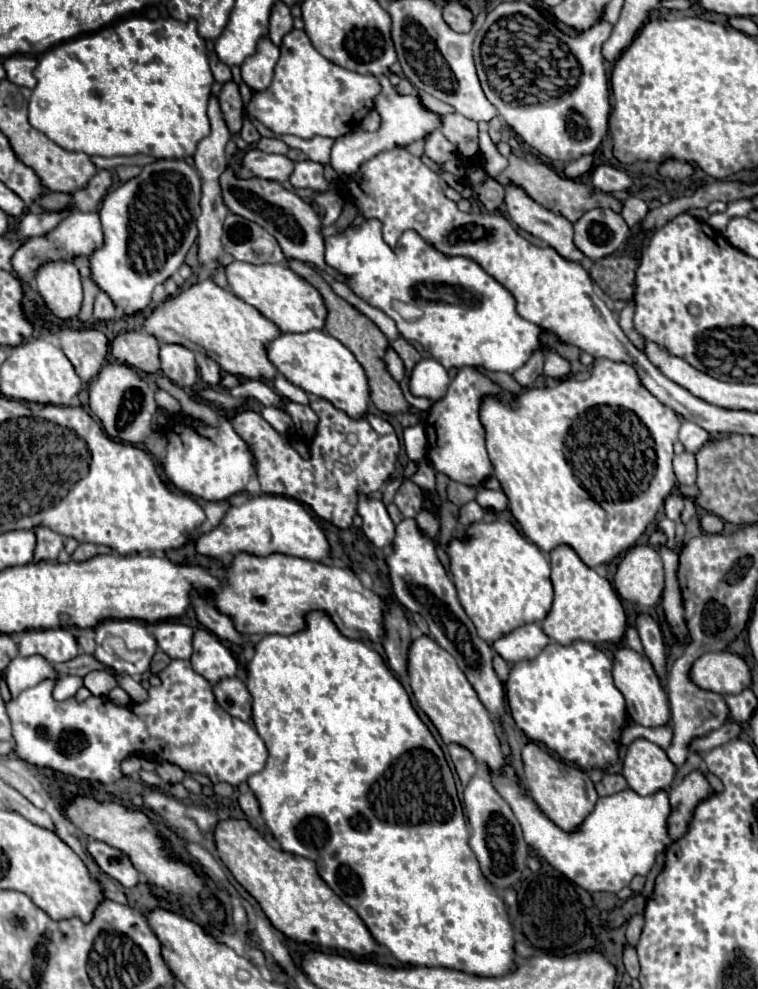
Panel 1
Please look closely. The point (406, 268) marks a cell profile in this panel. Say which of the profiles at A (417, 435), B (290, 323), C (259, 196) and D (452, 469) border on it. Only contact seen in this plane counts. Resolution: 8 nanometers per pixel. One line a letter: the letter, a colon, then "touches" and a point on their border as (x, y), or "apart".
A: apart
B: apart
C: touches (329, 264)
D: touches (471, 365)

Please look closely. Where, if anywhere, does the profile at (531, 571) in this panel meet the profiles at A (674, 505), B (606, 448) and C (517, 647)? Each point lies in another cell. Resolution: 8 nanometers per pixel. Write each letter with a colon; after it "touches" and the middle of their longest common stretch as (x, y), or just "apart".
A: apart
B: touches (532, 542)
C: touches (516, 628)

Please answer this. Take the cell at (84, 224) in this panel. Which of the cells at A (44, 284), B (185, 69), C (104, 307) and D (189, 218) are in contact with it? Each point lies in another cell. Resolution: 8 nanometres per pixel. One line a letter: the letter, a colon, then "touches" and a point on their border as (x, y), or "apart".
A: touches (49, 262)
B: apart
C: apart
D: touches (102, 233)

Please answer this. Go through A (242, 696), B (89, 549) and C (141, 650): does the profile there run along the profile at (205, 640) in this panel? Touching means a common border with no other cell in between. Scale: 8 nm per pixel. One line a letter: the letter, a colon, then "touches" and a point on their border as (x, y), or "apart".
A: touches (223, 678)
B: apart
C: apart

